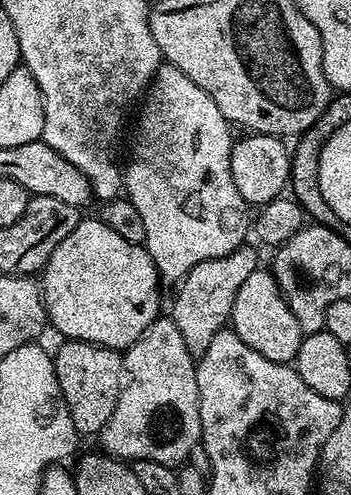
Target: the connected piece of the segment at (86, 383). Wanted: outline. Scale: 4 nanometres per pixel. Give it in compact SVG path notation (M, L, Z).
M66 340L53 353L56 378L60 382L60 394L64 394L64 402L68 406L68 414L72 414L74 428L83 437L101 433L103 426L112 418L116 410L116 402L122 393L124 383L124 356L121 351L105 348L99 344L89 344L83 340Z

